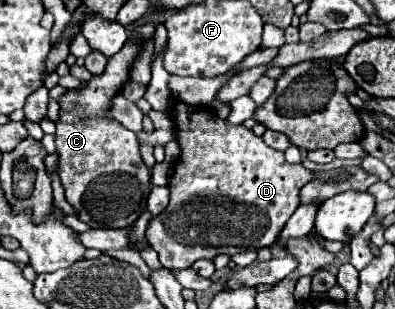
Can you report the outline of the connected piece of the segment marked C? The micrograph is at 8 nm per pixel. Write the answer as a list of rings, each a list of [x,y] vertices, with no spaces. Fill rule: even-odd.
[[[128,42],[118,54],[114,54],[114,58],[108,60],[106,74],[102,74],[102,78],[92,78],[88,86],[82,90],[68,90],[60,102],[62,104],[60,122],[56,124],[56,154],[58,154],[56,172],[60,176],[68,204],[76,210],[76,216],[90,228],[132,226],[138,220],[138,216],[146,210],[146,198],[150,194],[152,172],[140,156],[140,144],[136,134],[130,134],[130,130],[118,126],[118,122],[108,122],[106,118],[112,94],[118,94],[126,82],[126,64],[130,62],[130,54],[134,54],[134,46],[130,46]]]

